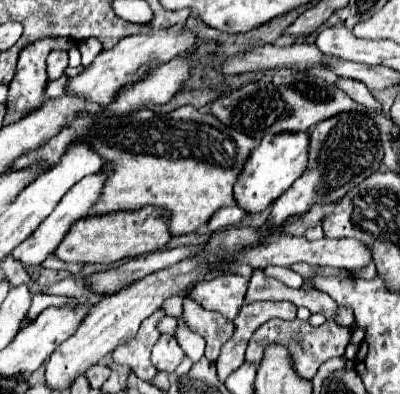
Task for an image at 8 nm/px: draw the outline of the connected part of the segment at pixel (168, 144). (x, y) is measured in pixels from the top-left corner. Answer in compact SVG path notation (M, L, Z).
M182 106L168 114L136 110L126 116L104 116L94 112L94 108L88 108L46 144L20 156L18 170L30 168L36 162L44 164L48 170L82 138L100 154L102 168L112 166L98 202L84 214L84 218L154 206L170 214L170 236L194 232L198 226L204 226L218 208L236 204L232 186L256 144L250 136L228 128L212 114L192 106Z

